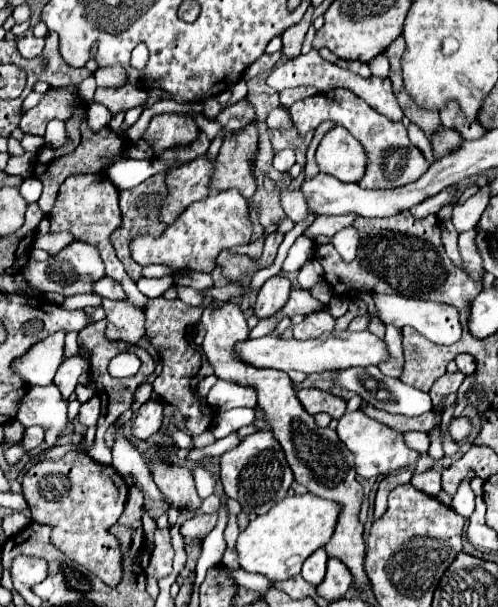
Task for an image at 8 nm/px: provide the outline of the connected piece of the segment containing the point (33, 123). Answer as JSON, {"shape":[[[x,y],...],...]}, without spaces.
{"shape":[[[67,87],[67,89],[57,89],[57,91],[49,91],[45,95],[43,101],[39,101],[33,109],[25,111],[23,119],[21,119],[21,127],[23,133],[31,133],[31,135],[45,135],[45,127],[51,119],[69,119],[71,117],[71,107],[75,103],[79,103],[79,95],[77,95],[77,87]]]}

